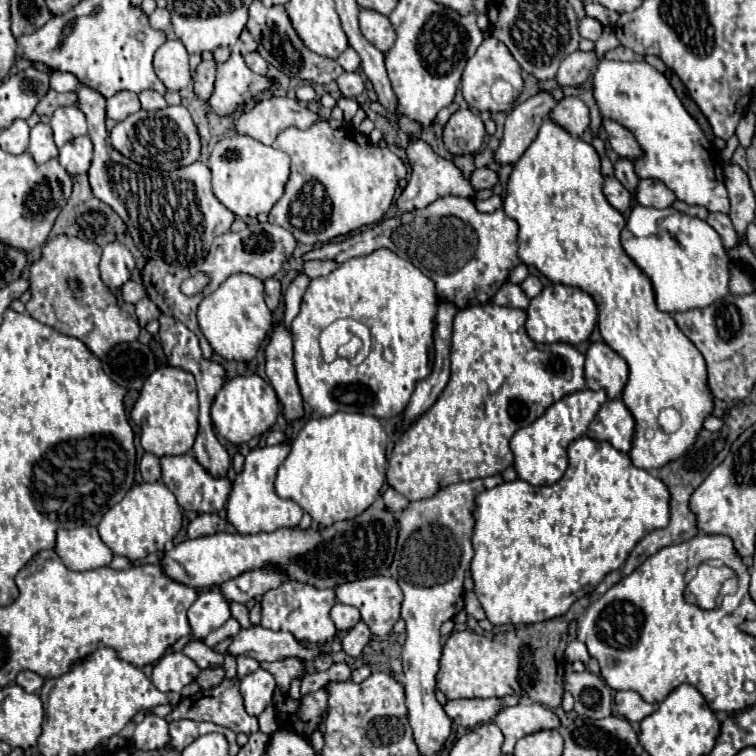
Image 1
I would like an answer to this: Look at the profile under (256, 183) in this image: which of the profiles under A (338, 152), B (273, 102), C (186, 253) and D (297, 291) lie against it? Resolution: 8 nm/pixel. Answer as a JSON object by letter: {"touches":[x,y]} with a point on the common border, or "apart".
{"A":{"touches":[288,175]},"B":{"touches":[252,137]},"C":{"touches":[213,192]},"D":"apart"}

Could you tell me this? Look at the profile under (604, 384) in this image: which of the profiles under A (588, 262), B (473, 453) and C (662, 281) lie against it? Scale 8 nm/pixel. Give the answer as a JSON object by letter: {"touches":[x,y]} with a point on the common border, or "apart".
{"A":{"touches":[625,363]},"B":{"touches":[583,371]},"C":"apart"}

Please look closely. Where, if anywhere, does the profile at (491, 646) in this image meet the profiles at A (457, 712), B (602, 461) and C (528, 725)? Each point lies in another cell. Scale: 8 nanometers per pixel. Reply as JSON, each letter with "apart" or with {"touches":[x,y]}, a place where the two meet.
{"A":{"touches":[475,697]},"B":{"touches":[552,619]},"C":{"touches":[541,703]}}

